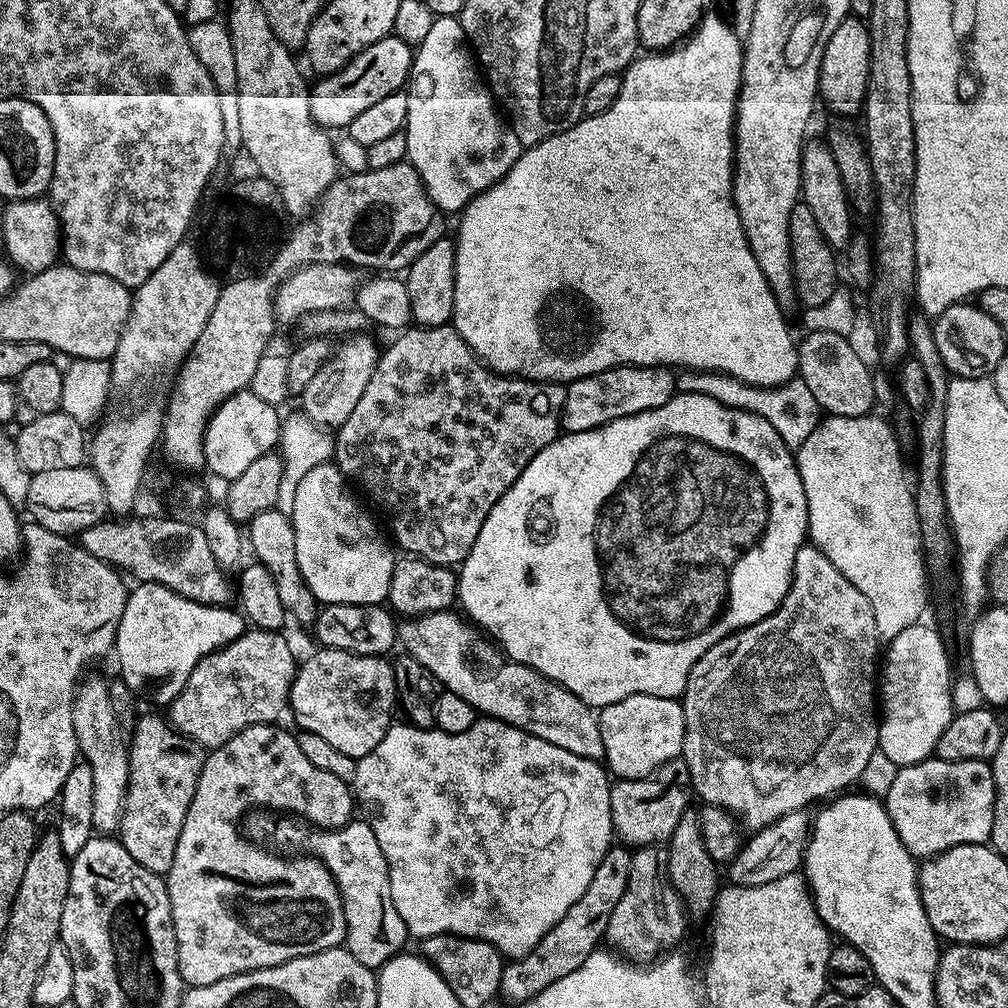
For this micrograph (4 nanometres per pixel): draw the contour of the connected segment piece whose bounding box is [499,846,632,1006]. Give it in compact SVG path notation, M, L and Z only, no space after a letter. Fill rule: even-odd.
M613 846L598 862L598 870L594 870L594 878L590 878L590 886L586 886L586 894L562 914L562 918L530 950L530 954L509 959L502 970L499 995L513 1000L513 1005L519 1006L522 1001L538 995L546 986L558 982L558 978L566 978L566 974L574 974L590 954L601 947L608 931L610 914L614 914L614 906L618 906L618 898L628 885L632 869L632 852L624 846ZM620 847L620 848L619 848ZM601 940L601 944L600 944Z

